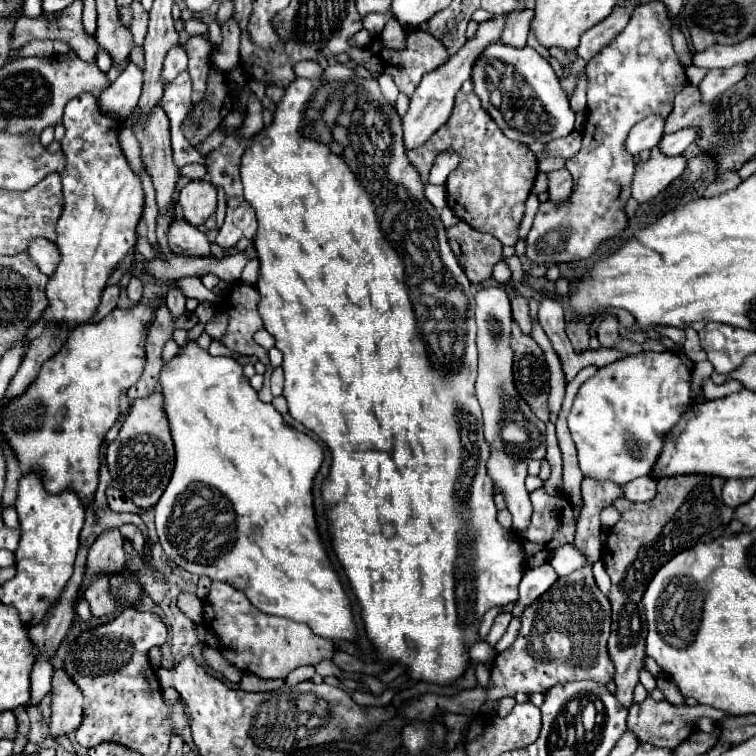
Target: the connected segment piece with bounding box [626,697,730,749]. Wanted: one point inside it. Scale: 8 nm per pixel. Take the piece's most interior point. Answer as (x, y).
(662, 724)

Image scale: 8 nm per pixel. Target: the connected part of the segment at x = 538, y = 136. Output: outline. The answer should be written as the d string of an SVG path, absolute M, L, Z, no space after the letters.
M502 41L486 45L474 63L472 83L474 93L478 95L486 113L512 141L526 145L534 141L550 143L552 139L566 137L574 131L574 113L554 69L538 51L528 45L522 49L502 45Z

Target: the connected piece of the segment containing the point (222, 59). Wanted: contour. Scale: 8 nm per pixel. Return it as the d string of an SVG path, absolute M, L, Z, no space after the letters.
M234 17L220 23L222 43L212 51L212 63L224 73L230 73L240 63L240 27Z

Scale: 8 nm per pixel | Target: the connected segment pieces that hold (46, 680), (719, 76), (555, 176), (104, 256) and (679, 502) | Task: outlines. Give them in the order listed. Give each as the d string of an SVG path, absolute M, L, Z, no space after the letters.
M38 661L34 663L32 669L32 687L30 687L30 701L26 703L26 707L36 707L40 705L40 701L44 699L44 695L50 691L50 679L52 679L52 665L50 661Z
M734 65L730 69L712 69L706 73L706 77L700 83L700 93L702 101L714 101L720 97L726 89L736 85L744 75L748 73L748 65Z
M558 169L548 173L548 191L550 191L550 201L554 203L566 203L572 193L572 177L568 169Z
M82 93L66 105L62 123L66 127L62 139L66 169L60 177L66 205L56 225L56 245L62 253L62 261L50 275L46 287L50 305L42 317L48 321L46 327L66 321L70 329L74 329L94 315L110 273L120 259L134 249L136 225L144 209L144 191L118 139L108 139L108 117L92 105L90 93Z
M664 477L658 481L656 497L648 503L632 503L626 499L614 501L614 507L622 513L622 519L608 533L608 545L602 551L602 561L612 579L608 593L612 603L612 633L608 639L608 653L616 667L616 699L626 709L632 705L632 693L638 685L638 673L644 669L646 657L646 615L640 603L646 585L650 583L652 575L676 553L692 549L700 541L718 539L726 533L734 509L724 505L720 497L724 481L724 477Z

